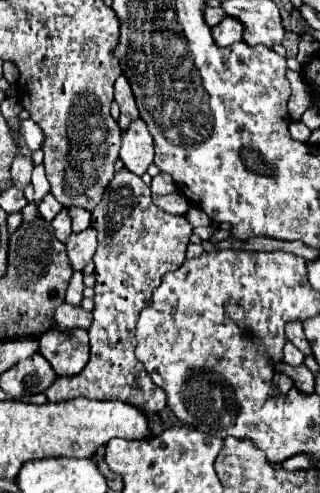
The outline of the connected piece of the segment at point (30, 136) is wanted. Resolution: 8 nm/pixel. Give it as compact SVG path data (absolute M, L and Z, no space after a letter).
M31 118L21 120L21 134L23 134L25 144L27 144L29 150L37 150L41 146L41 142L43 142L43 132Z

